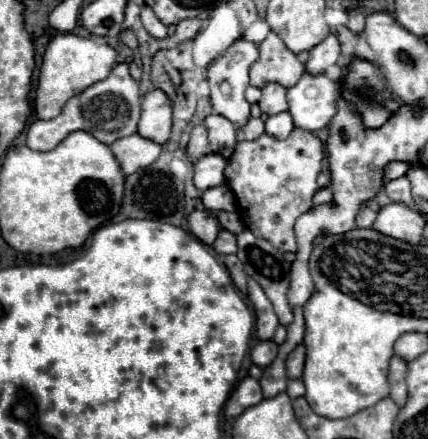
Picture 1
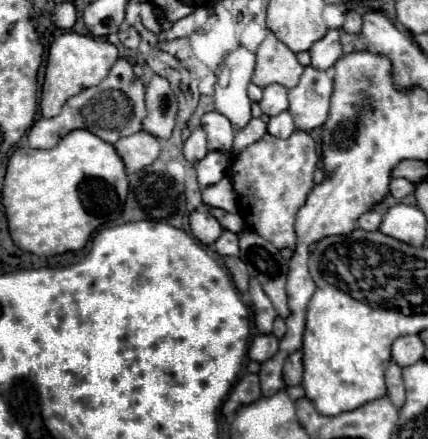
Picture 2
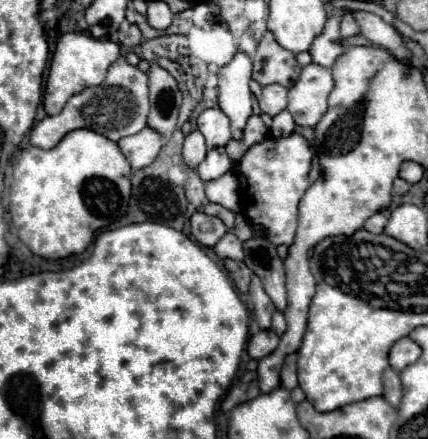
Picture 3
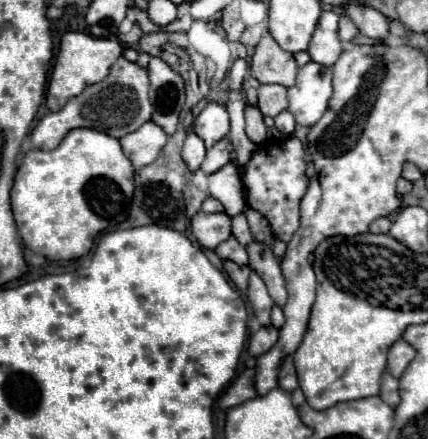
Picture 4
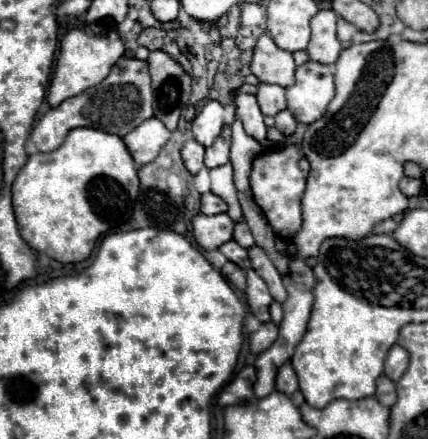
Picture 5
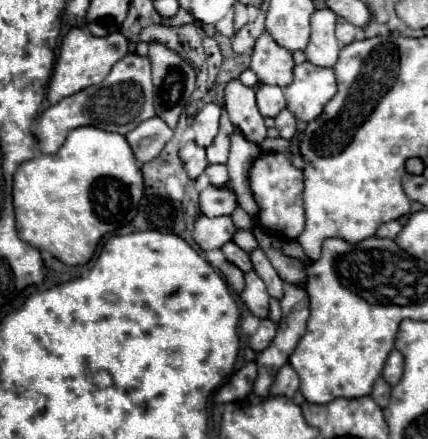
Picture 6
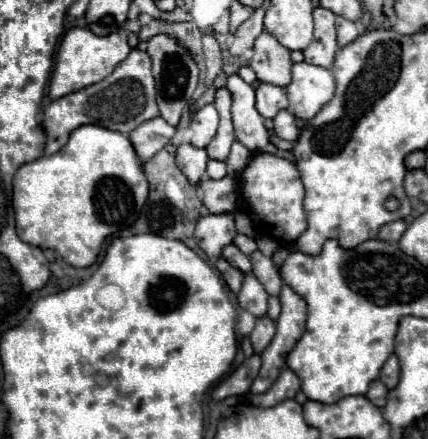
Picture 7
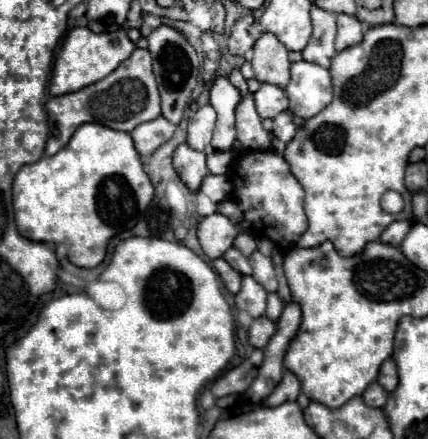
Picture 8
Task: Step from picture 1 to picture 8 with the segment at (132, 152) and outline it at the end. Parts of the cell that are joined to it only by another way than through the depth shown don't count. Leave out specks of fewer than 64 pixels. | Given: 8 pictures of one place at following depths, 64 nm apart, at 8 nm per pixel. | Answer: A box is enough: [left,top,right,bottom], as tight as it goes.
[130,116,176,158]

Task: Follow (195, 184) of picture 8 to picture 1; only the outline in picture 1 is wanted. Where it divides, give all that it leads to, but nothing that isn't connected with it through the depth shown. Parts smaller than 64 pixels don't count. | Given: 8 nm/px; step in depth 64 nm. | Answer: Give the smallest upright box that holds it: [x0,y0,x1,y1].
[186,126,210,160]

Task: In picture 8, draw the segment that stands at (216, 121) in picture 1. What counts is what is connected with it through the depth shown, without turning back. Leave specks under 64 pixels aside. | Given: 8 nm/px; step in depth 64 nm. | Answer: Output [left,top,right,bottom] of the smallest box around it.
[186,106,216,150]

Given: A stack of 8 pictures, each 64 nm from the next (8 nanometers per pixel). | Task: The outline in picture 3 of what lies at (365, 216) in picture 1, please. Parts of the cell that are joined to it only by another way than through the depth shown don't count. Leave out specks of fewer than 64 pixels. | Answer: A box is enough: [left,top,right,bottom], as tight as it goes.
[364,212,388,234]

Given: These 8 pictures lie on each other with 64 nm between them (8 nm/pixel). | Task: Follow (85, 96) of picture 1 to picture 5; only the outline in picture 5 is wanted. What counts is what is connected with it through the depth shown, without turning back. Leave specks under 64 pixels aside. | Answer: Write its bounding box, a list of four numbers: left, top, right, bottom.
[30,56,154,152]

